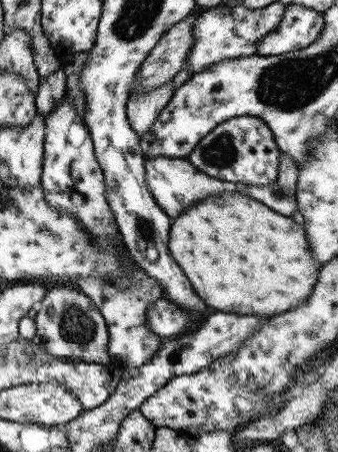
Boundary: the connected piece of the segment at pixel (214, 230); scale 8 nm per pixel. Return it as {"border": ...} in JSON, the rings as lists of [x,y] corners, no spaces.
{"border":[[[239,193],[207,197],[177,217],[172,221],[169,249],[201,299],[219,311],[233,311],[239,315],[285,313],[307,301],[317,283],[319,269],[309,251],[303,225]]]}

